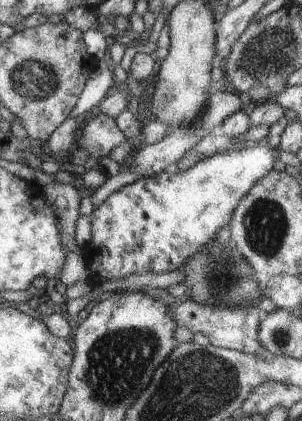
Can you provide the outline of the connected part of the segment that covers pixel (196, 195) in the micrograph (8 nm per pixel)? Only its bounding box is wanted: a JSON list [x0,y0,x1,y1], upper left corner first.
[83,144,280,288]

